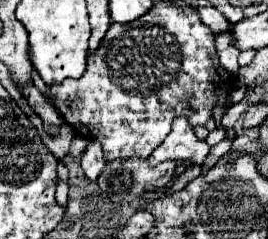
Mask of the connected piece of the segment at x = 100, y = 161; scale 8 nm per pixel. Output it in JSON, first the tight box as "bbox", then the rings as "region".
{"bbox":[81,140,105,180],"region":[[[91,140],[81,156],[81,168],[89,180],[97,180],[99,172],[105,168],[105,158],[101,152],[101,144]]]}

